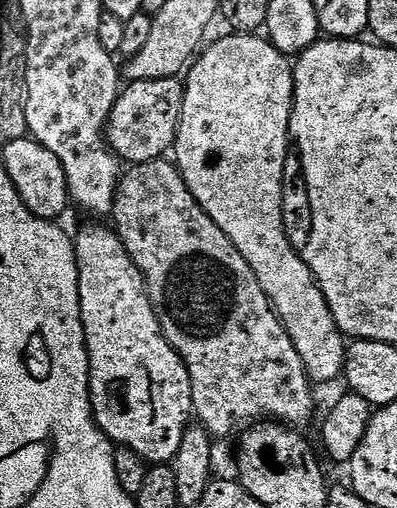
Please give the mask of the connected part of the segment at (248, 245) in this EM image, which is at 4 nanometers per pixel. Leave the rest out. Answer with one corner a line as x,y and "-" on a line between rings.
229,35
233,36
225,36
222,40
215,41
213,45
210,43
192,61
191,67
184,77
185,97
183,98
181,121
177,127
177,143
175,145
177,156
175,155
175,163
178,170
183,174
191,194
195,194
201,209
213,219
215,226
219,226
219,230
223,230
223,234
227,234
227,238
231,238
235,250
239,250
239,254
243,254
243,258
247,258
247,266
251,266
251,270
255,270
255,278
259,278
259,286
263,286
263,294
267,294
271,306
277,311
277,317
281,319
281,325
287,330
291,342
295,342
295,350
299,350
299,358
303,360
303,366
307,370
310,381
333,380
336,376
338,379
345,371
346,337
339,330
339,326
327,306
327,298
323,298
323,290
317,284
317,280
311,274
309,267
305,264
304,255
298,249
297,252
293,249
293,244
289,241
288,234
285,233
285,212
281,209
281,199
285,196
285,188
281,185
285,180
285,159
291,156
289,123
291,122
291,110
293,109
293,64
290,57
283,55
279,50
275,50
275,46
260,35

